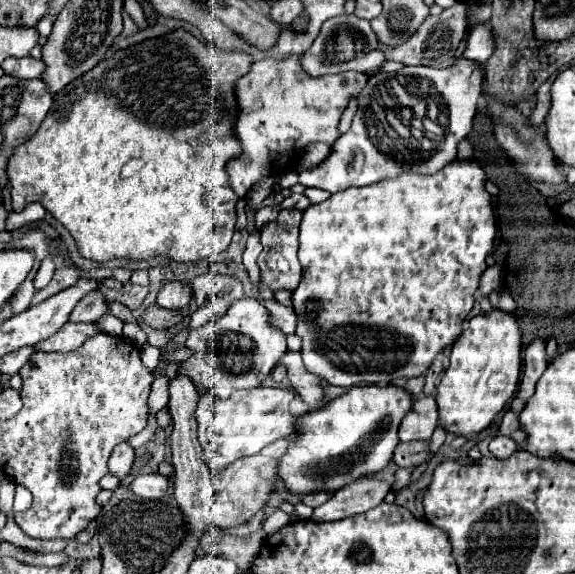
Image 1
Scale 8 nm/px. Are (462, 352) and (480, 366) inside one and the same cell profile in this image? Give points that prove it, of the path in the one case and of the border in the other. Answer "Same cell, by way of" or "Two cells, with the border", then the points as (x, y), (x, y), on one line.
Same cell, by way of (473, 357)

